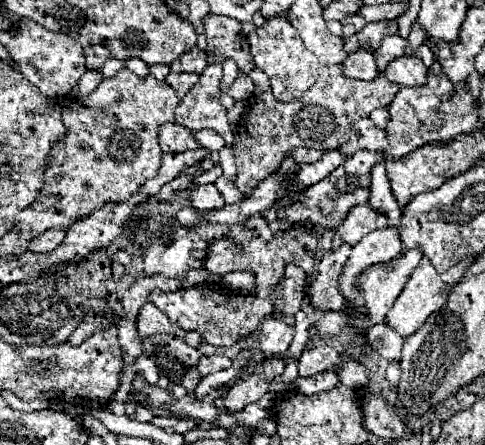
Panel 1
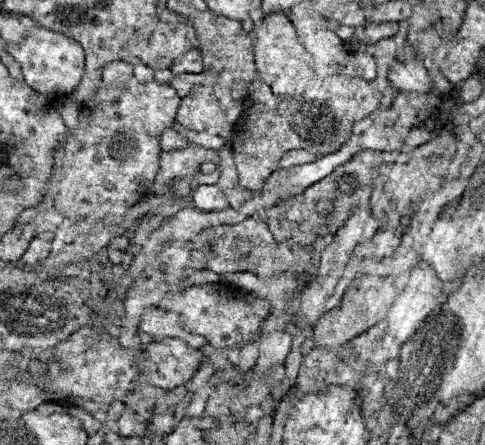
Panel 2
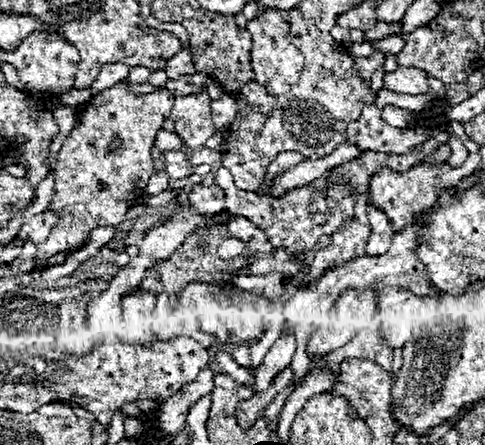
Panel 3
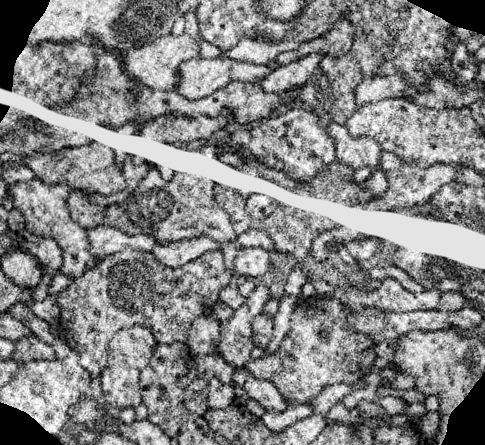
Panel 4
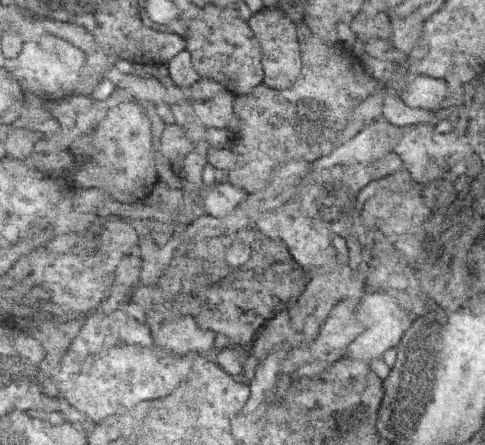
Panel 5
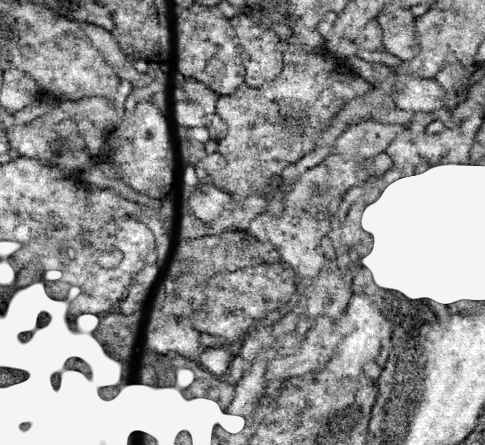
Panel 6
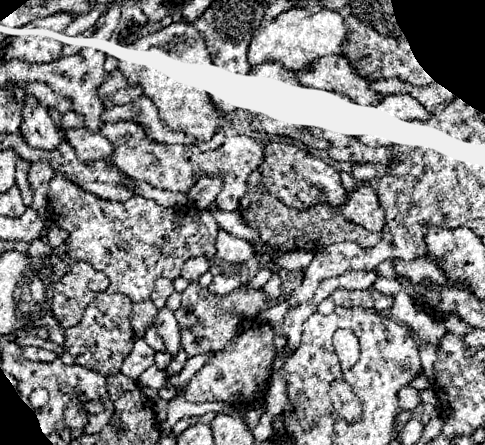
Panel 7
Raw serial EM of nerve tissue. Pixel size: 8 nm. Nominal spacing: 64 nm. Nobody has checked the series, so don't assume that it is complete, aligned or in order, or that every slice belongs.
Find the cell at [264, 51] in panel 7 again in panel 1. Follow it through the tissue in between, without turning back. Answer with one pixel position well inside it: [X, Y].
[427, 292]

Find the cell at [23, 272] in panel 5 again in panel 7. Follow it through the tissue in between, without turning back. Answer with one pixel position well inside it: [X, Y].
[408, 397]

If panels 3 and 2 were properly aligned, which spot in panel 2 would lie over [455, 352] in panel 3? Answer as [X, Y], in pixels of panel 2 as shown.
[449, 353]

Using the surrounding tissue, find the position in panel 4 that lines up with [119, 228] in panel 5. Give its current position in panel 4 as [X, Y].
[351, 285]

